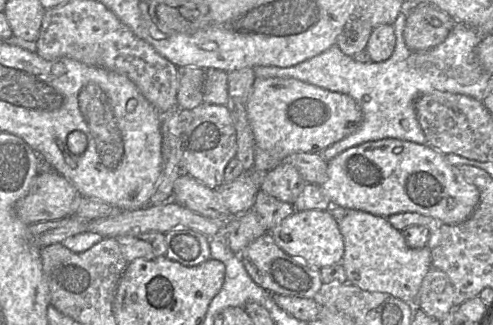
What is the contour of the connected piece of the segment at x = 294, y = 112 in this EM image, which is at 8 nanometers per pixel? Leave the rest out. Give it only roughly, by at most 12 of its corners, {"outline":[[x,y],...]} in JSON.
{"outline":[[256,78],[255,146],[279,163],[362,122],[356,101],[293,78]]}

